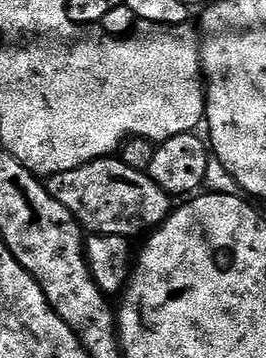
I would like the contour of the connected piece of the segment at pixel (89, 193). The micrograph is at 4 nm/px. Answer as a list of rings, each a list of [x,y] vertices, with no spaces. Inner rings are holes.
[[[119,156],[98,158],[81,168],[52,174],[45,185],[53,200],[65,204],[84,231],[91,234],[112,234],[131,240],[134,234],[143,236],[162,226],[173,209],[172,195],[165,193],[150,174],[129,168]]]

